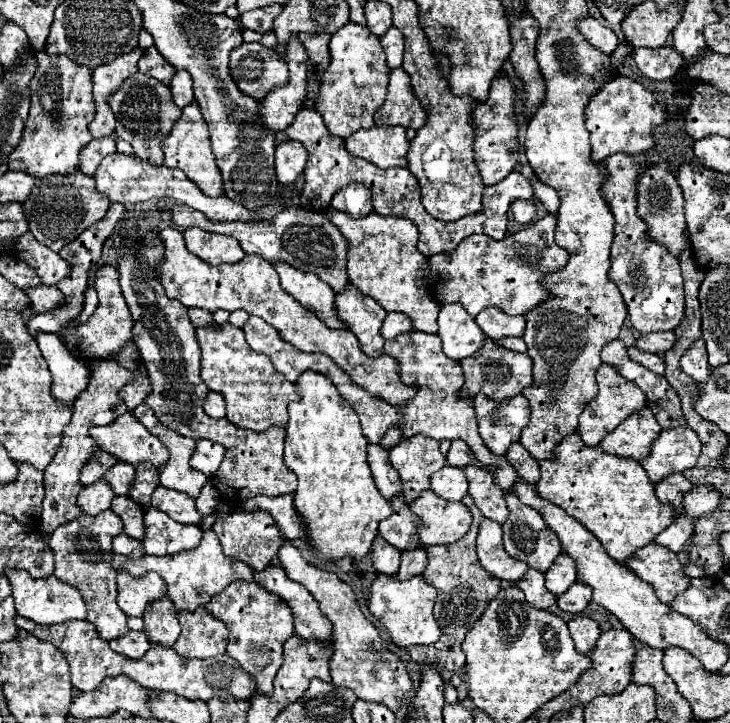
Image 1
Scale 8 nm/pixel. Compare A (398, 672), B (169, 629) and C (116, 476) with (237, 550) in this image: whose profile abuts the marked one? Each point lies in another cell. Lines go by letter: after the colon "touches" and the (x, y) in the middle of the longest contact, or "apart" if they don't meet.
A: touches (278, 550)
B: apart
C: apart

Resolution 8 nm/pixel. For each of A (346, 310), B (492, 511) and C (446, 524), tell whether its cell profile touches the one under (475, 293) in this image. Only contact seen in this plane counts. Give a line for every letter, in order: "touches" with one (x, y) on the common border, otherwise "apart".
A: apart
B: apart
C: apart

